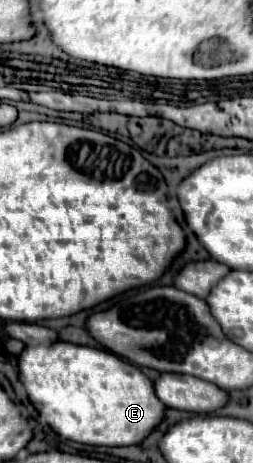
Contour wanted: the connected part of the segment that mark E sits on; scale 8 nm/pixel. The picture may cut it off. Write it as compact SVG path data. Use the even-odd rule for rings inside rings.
M52 342L44 346L26 346L18 356L18 380L48 426L72 442L90 446L130 446L138 444L162 420L166 406L156 398L150 380L130 362L112 356L106 350L78 346L70 342Z

